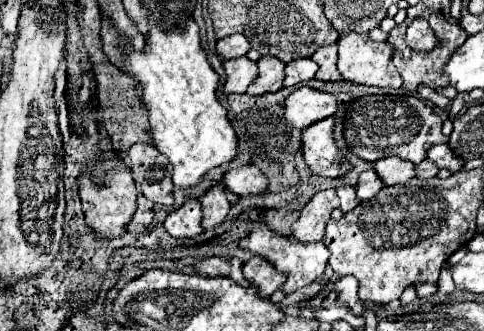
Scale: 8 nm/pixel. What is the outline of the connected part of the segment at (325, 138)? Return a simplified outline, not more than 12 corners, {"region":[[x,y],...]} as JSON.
{"region":[[332,118],[302,130],[302,154],[318,176],[344,176],[350,162]]}

